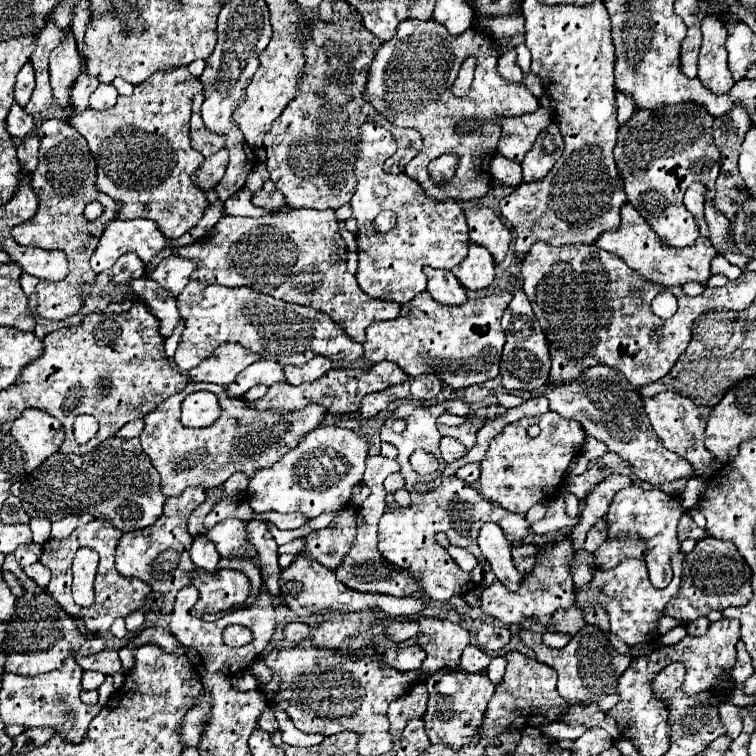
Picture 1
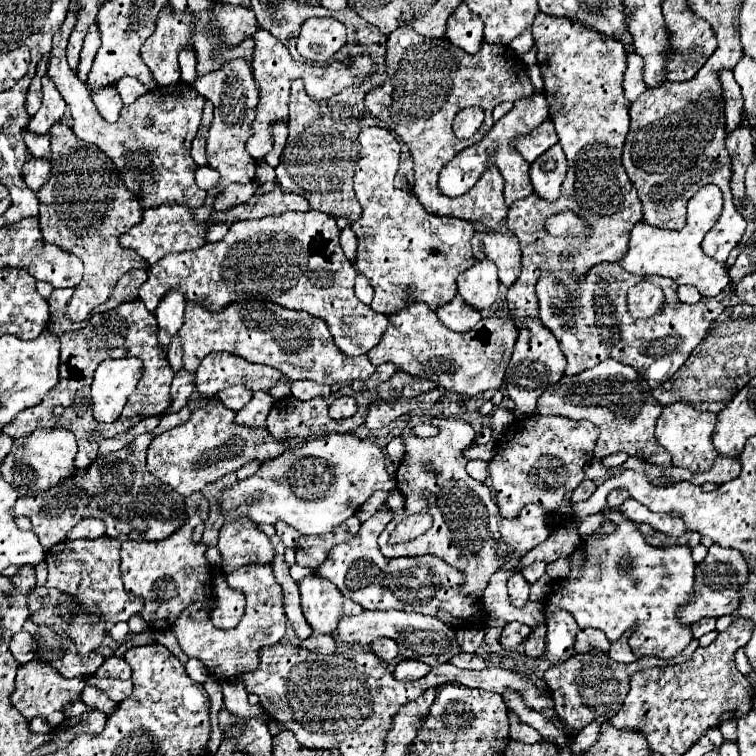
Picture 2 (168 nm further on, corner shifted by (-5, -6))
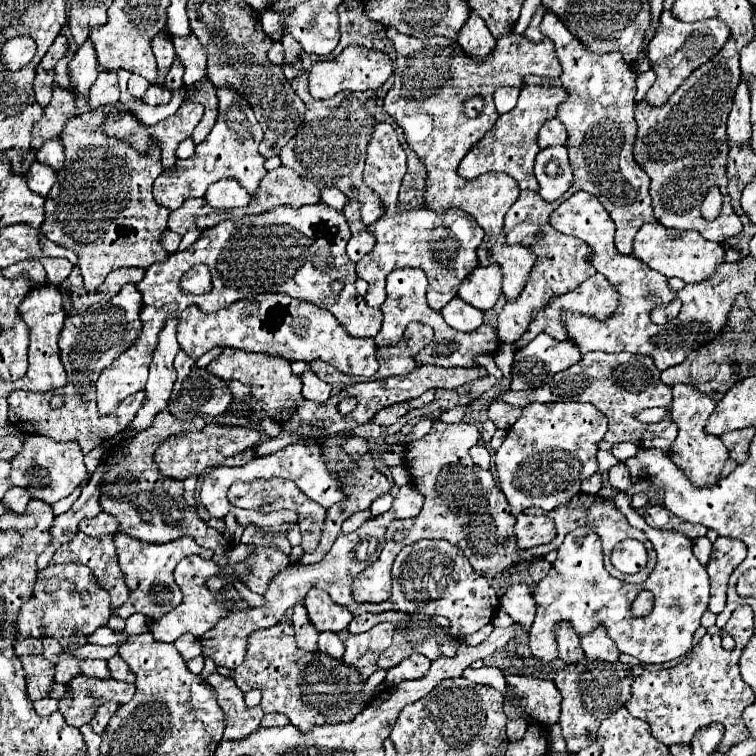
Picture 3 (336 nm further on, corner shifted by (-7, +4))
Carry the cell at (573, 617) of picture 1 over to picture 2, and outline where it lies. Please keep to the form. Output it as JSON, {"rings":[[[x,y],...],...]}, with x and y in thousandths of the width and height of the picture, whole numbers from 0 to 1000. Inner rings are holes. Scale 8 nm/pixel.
{"rings":[[[767,832],[762,840],[759,858],[762,858],[762,864],[775,864],[775,861],[786,861],[786,858],[804,864],[807,851],[804,851],[802,840],[791,832]]]}

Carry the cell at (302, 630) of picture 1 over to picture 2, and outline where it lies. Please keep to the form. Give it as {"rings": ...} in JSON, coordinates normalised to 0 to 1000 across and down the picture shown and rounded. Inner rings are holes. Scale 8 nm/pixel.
{"rings":[[[413,840],[410,845],[402,845],[397,851],[399,858],[407,858],[407,861],[418,861],[418,864],[426,864],[426,866],[437,866],[444,861],[444,845],[439,840]]]}

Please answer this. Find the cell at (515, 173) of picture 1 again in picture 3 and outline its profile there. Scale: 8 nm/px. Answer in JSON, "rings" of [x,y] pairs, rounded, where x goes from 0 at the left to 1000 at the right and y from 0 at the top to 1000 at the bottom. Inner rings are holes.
{"rings":[[[717,112],[690,115],[683,142],[661,152],[653,168],[616,202],[616,208],[606,218],[606,231],[614,237],[627,237],[646,226],[667,226],[677,237],[683,237],[688,250],[712,253],[712,239],[704,226],[706,210],[714,200],[714,194],[709,192],[709,176],[714,165],[720,165],[720,160],[735,155],[735,142],[746,134],[746,128],[749,128],[746,118],[735,115],[717,115]]]}

